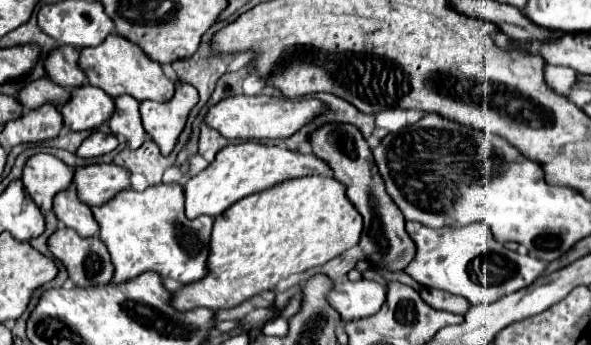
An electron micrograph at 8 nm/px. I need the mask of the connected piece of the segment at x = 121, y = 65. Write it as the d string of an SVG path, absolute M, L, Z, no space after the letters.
M113 33L109 35L101 45L97 47L89 47L89 49L81 49L81 69L85 69L87 81L99 89L103 89L105 93L109 93L111 97L119 97L119 95L131 95L137 101L169 101L175 93L175 79L169 79L161 65L157 61L153 61L151 57L147 57L147 53L127 41L125 37Z

